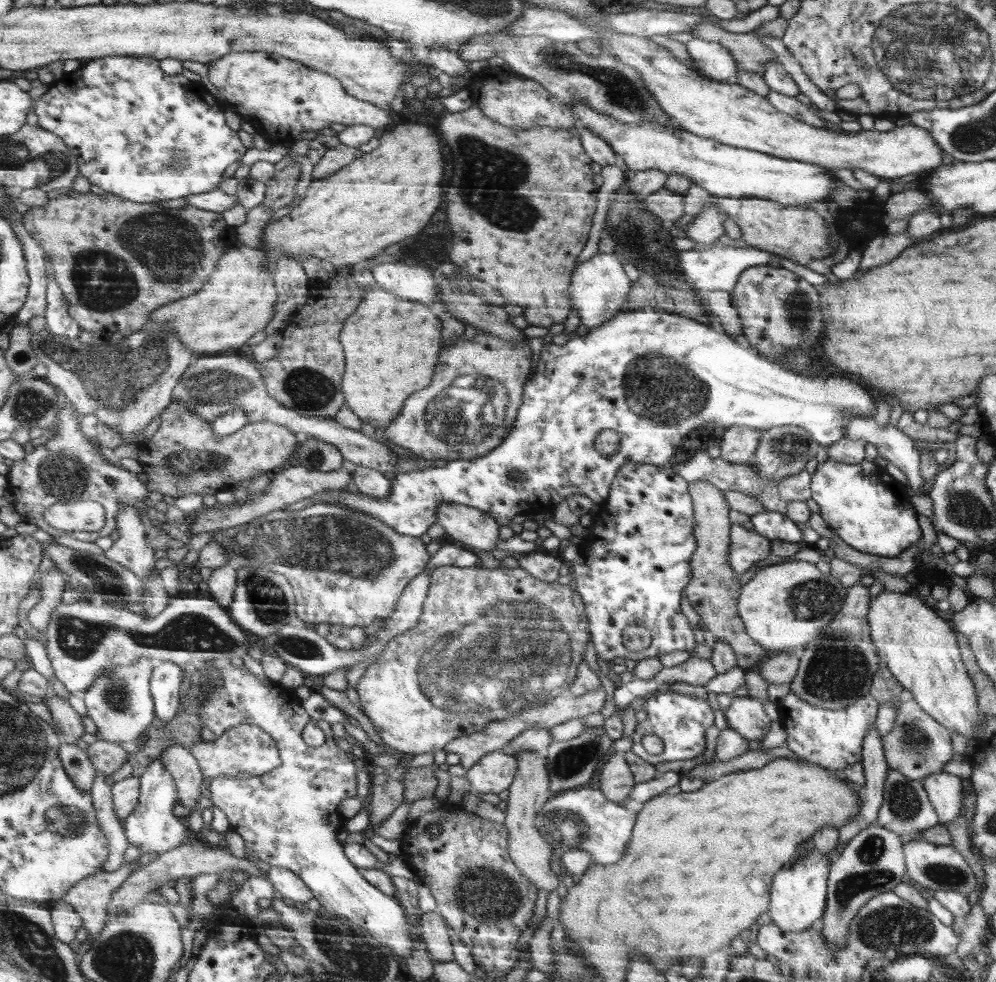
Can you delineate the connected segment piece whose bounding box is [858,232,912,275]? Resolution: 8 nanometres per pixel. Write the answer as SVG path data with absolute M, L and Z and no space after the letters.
M888 234L874 237L863 252L858 275L872 267L884 265L896 258L904 249L911 246L912 238L904 234Z

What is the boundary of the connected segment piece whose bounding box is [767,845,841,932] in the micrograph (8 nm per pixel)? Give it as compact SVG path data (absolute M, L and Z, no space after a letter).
M840 846L834 848L832 854L818 854L816 850L802 862L786 868L784 872L776 874L770 890L771 900L767 912L772 918L771 922L778 924L784 932L804 932L808 928L819 925L827 908L827 891L830 880L831 865L828 859L834 860Z

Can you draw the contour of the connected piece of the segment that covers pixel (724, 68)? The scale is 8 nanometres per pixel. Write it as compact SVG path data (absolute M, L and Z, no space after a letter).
M700 37L692 38L685 45L693 65L709 79L721 80L725 83L738 82L740 68L726 47L718 42L707 41Z

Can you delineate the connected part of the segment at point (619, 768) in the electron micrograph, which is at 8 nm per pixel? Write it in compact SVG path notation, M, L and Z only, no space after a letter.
M614 752L601 765L600 789L609 801L617 803L628 798L635 785L624 752Z

